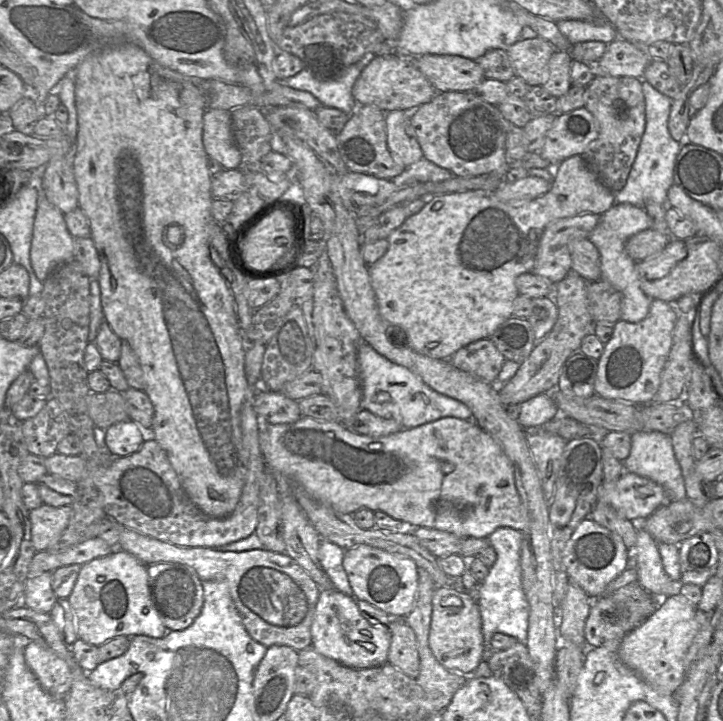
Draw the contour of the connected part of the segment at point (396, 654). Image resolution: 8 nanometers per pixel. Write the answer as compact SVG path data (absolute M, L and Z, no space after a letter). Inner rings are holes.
M404 622L391 631L391 644L387 661L411 678L419 674L418 644L414 630Z

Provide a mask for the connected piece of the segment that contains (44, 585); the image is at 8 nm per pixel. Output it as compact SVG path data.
M52 572L28 577L23 592L23 604L29 609L49 613L58 599L51 587Z

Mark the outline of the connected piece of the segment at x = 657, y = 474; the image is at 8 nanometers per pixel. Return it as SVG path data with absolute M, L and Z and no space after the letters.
M639 430L632 433L631 451L623 461L626 471L646 477L661 485L671 502L687 498L684 477L676 459L672 439L669 434L655 430Z

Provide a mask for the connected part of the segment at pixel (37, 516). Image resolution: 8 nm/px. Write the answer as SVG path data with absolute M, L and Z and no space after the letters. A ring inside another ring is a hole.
M43 504L29 511L31 542L36 552L48 550L60 539L71 515L71 505L53 507Z

